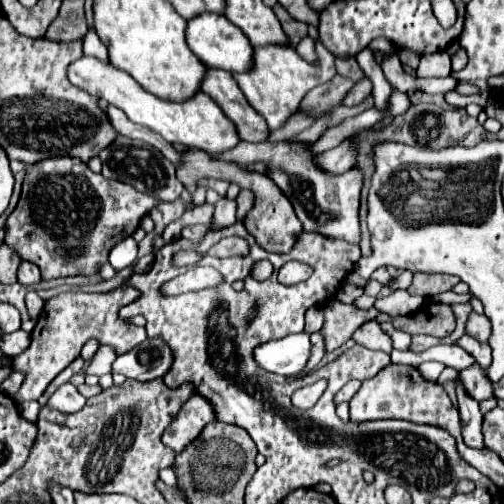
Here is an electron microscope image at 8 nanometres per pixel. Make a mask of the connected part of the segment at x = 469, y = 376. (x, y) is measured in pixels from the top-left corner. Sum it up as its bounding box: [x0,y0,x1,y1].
[460,365,494,399]

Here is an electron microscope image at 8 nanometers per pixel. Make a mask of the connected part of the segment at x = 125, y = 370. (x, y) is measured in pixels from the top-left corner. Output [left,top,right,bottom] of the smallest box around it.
[112,339,172,381]

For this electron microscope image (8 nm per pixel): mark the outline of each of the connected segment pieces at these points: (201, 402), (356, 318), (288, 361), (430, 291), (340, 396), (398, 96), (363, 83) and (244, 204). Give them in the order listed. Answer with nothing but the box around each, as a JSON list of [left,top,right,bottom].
[[162,395,214,453],[320,301,378,353],[254,333,310,377],[408,273,460,297],[334,381,360,405],[386,91,410,115],[342,77,372,107],[236,191,252,221]]

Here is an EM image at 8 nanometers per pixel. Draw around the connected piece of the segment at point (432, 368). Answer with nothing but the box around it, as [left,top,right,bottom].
[418,361,444,381]

